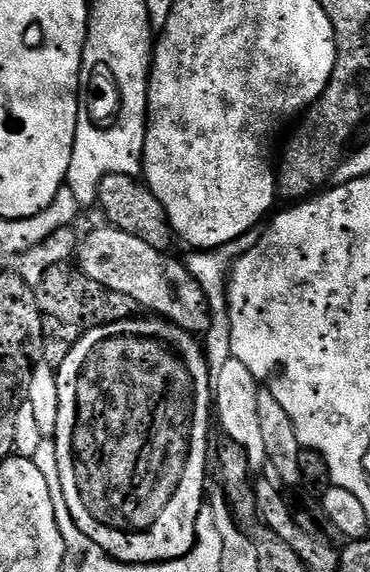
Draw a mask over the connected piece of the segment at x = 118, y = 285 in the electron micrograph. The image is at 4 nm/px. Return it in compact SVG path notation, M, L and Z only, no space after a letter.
M103 224L100 230L95 230L92 234L83 234L79 239L77 247L77 265L81 273L89 276L96 287L103 288L107 285L115 294L124 294L127 298L132 298L139 306L144 306L144 311L158 316L160 319L169 321L182 330L187 330L196 336L202 335L211 327L211 314L207 311L207 301L205 292L201 292L201 284L193 280L193 276L187 271L186 265L175 258L170 258L170 253L149 248L145 240L137 240L137 236L129 236L129 232L121 232L110 224Z

